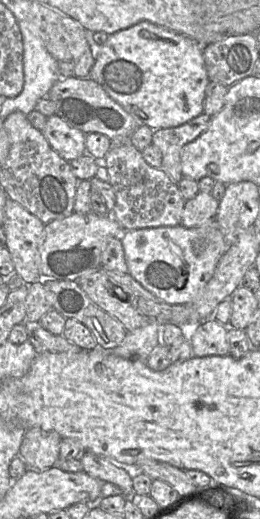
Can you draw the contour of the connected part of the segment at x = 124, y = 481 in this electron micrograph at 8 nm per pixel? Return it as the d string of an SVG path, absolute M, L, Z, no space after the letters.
M82 451L79 459L81 460L83 471L90 476L119 486L123 492L122 495L125 497L134 493L133 476L128 471L112 464L109 459L85 451Z

